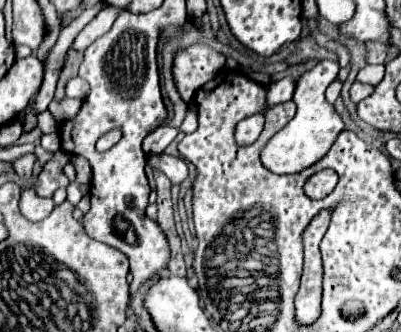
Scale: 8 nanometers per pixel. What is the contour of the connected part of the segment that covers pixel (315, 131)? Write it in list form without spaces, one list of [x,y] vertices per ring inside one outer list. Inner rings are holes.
[[[324,59],[298,79],[294,91],[297,111],[292,122],[276,133],[261,151],[261,162],[266,169],[270,169],[276,175],[300,173],[310,165],[318,163],[328,153],[338,133],[344,131],[344,123],[336,113],[334,105],[330,105],[324,99],[324,91],[336,79],[336,75],[338,75],[338,59]]]

